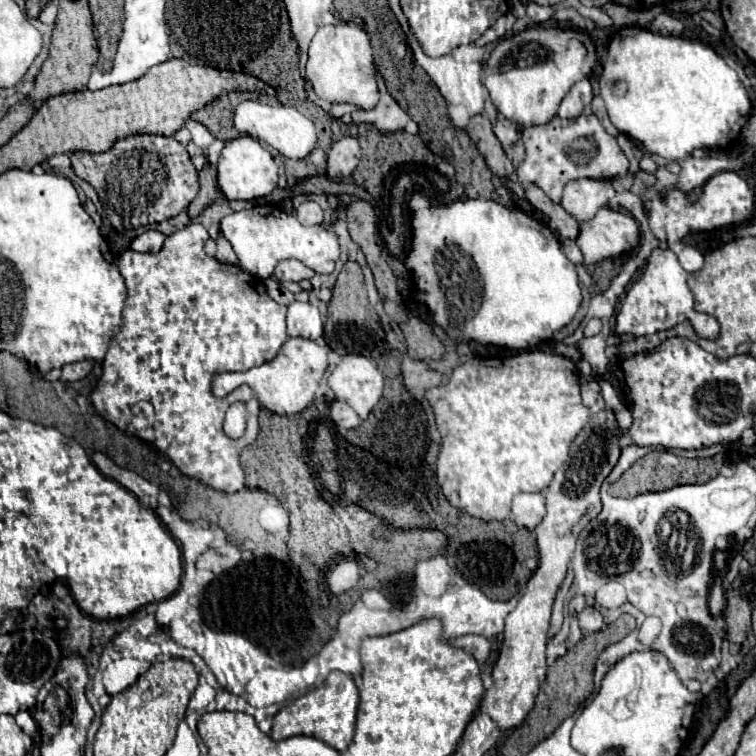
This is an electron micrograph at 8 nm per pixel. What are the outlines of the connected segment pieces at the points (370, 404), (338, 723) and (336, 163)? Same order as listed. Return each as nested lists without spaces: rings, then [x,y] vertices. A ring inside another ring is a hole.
[[[345,355],[329,375],[329,387],[335,399],[349,403],[361,419],[367,419],[383,395],[383,375],[373,359]]]
[[[333,671],[321,687],[315,687],[307,691],[305,695],[297,697],[293,703],[285,705],[275,717],[273,717],[273,731],[271,737],[275,741],[289,739],[295,735],[307,735],[315,737],[327,745],[331,745],[337,751],[345,751],[349,743],[353,741],[355,733],[355,715],[359,705],[359,689],[353,683],[351,675],[345,675],[341,671]]]
[[[343,137],[333,143],[327,159],[327,175],[333,179],[347,179],[361,157],[361,147],[355,137]]]

